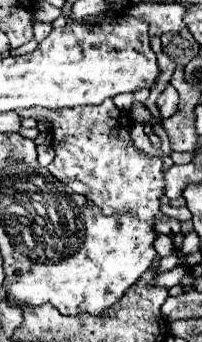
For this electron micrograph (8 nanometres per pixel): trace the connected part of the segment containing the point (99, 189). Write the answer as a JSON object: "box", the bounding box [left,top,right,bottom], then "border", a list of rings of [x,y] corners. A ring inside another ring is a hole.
{"box":[25,99,163,223],"border":[[[105,99],[99,107],[73,107],[73,109],[25,109],[25,117],[33,117],[35,121],[47,121],[51,125],[51,145],[55,151],[55,159],[49,163],[49,173],[61,181],[63,185],[71,187],[75,193],[85,195],[91,199],[95,205],[99,205],[107,215],[111,213],[135,213],[141,221],[153,223],[157,215],[161,215],[159,205],[161,205],[161,195],[163,191],[163,167],[161,159],[157,157],[147,157],[143,151],[139,151],[133,145],[131,139],[131,125],[125,113],[121,113],[111,99]]]}

